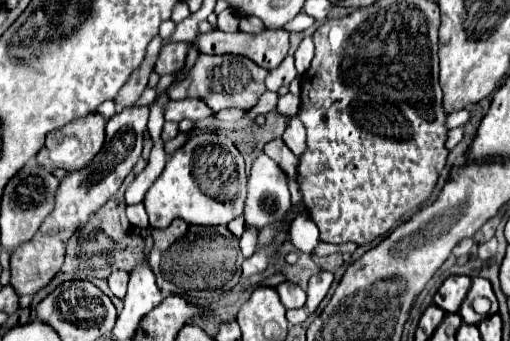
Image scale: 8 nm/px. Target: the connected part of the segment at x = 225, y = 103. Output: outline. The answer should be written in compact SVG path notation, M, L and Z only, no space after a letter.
M198 55L196 63L190 67L190 73L186 73L182 81L174 83L168 89L168 93L170 93L170 99L174 101L186 99L186 97L202 99L214 113L220 109L230 109L230 107L248 111L258 103L260 95L266 91L264 87L266 75L268 75L266 69L258 67L254 61L240 55Z

